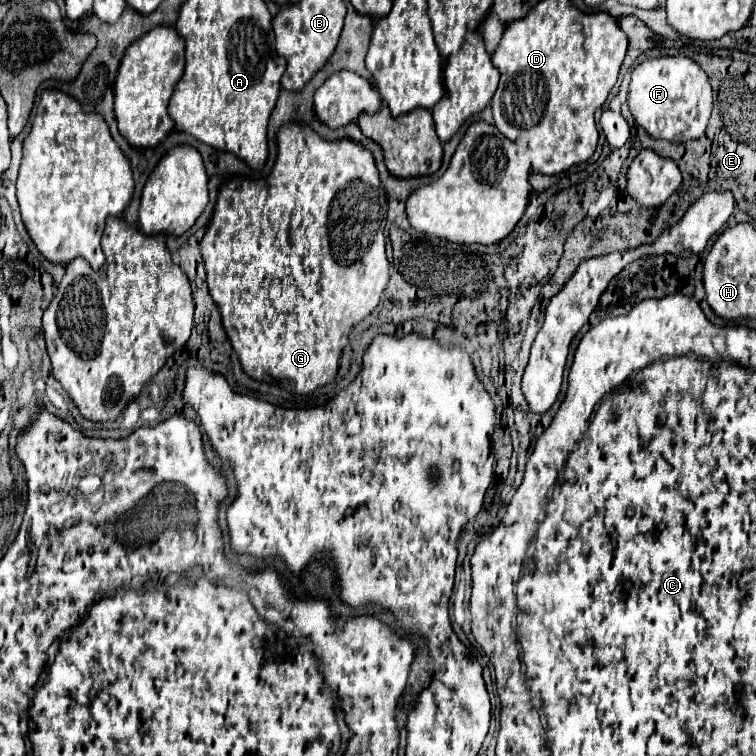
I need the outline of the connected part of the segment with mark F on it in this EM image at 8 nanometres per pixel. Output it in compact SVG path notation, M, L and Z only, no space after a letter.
M660 56L640 62L628 86L628 108L634 120L652 136L670 142L700 138L712 110L712 88L706 72L688 56Z

